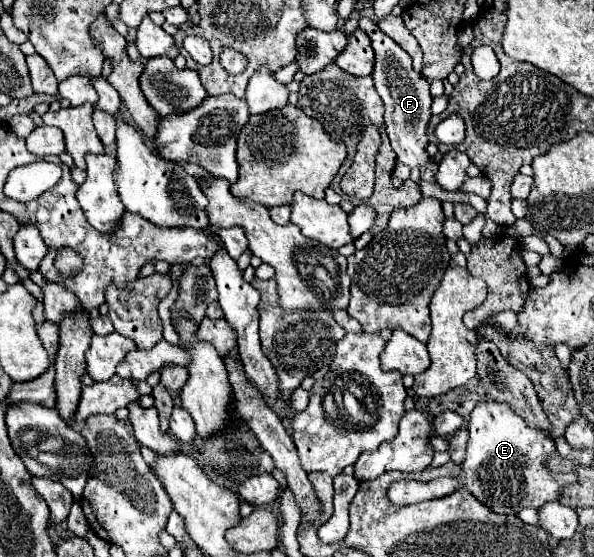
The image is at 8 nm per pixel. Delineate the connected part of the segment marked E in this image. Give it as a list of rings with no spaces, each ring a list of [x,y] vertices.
[[[482,402],[478,404],[468,420],[468,450],[466,460],[462,462],[462,474],[450,480],[432,480],[432,482],[414,482],[414,480],[396,480],[388,488],[388,498],[396,506],[418,504],[424,500],[444,498],[460,488],[466,488],[474,498],[488,506],[496,514],[518,514],[524,508],[540,508],[542,504],[556,500],[560,488],[574,484],[574,472],[554,474],[546,468],[544,460],[550,452],[556,450],[554,440],[544,432],[530,430],[520,416],[514,416],[508,404]]]

